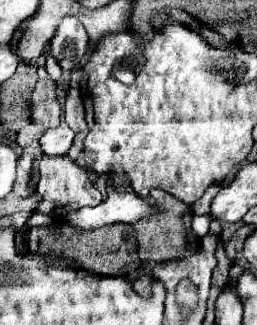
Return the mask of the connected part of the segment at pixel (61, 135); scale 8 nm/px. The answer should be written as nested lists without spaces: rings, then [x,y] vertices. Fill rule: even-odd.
[[[60,124],[58,128],[48,130],[40,138],[42,150],[48,156],[66,156],[70,146],[72,146],[72,142],[74,142],[74,132],[68,128],[68,124]]]

